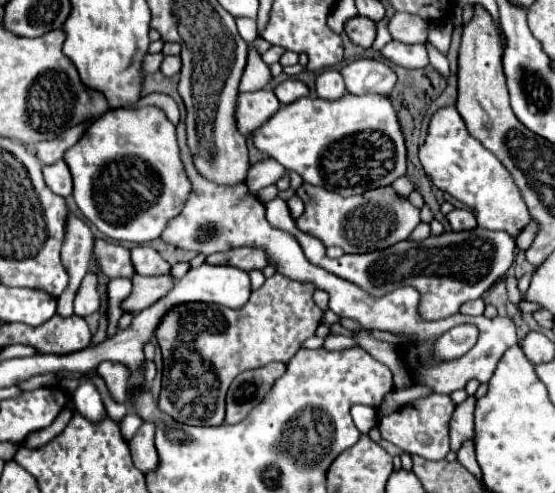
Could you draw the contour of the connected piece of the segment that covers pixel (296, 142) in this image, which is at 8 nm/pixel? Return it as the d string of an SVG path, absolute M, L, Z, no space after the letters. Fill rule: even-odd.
M343 94L339 100L319 100L319 98L301 98L293 104L283 106L271 120L253 132L255 146L267 156L275 158L285 170L295 170L301 178L313 186L323 186L341 196L363 194L373 188L389 186L393 180L407 172L407 146L389 96L367 94Z

